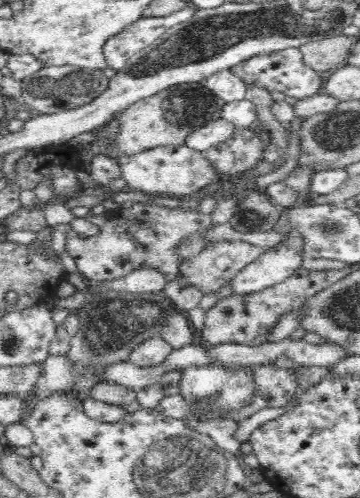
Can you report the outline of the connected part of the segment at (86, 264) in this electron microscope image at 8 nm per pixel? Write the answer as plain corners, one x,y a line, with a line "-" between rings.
135,202
128,209
120,207
114,211
111,217
101,225
97,235
91,235
85,239
80,237
68,239
65,251
73,257
78,271
85,275
87,282
90,280
119,279
137,271
137,269
145,269
145,267
156,269
168,282
176,279
178,275
178,265
181,262
179,261
179,244
191,235
203,232
211,225
211,214
201,213
197,210
190,211
189,208
181,209
178,207
173,209
163,207
163,205
155,205
155,203

